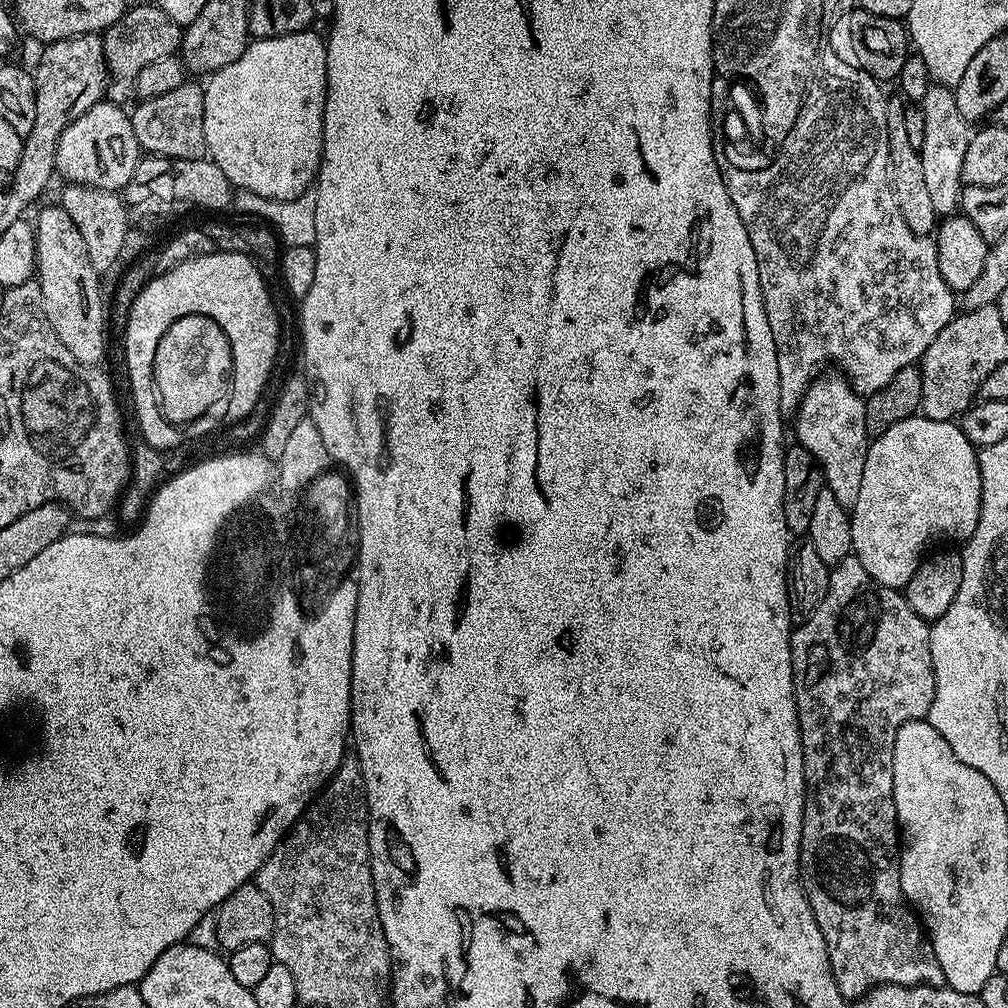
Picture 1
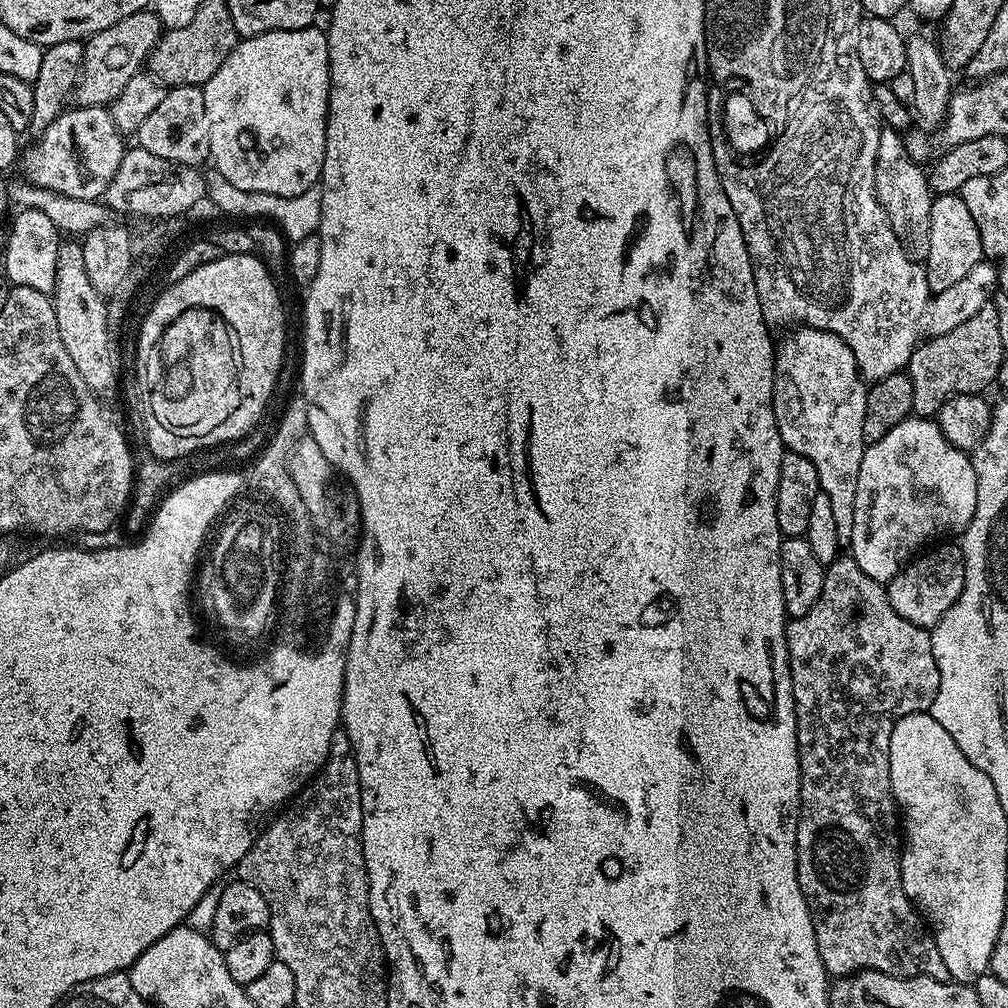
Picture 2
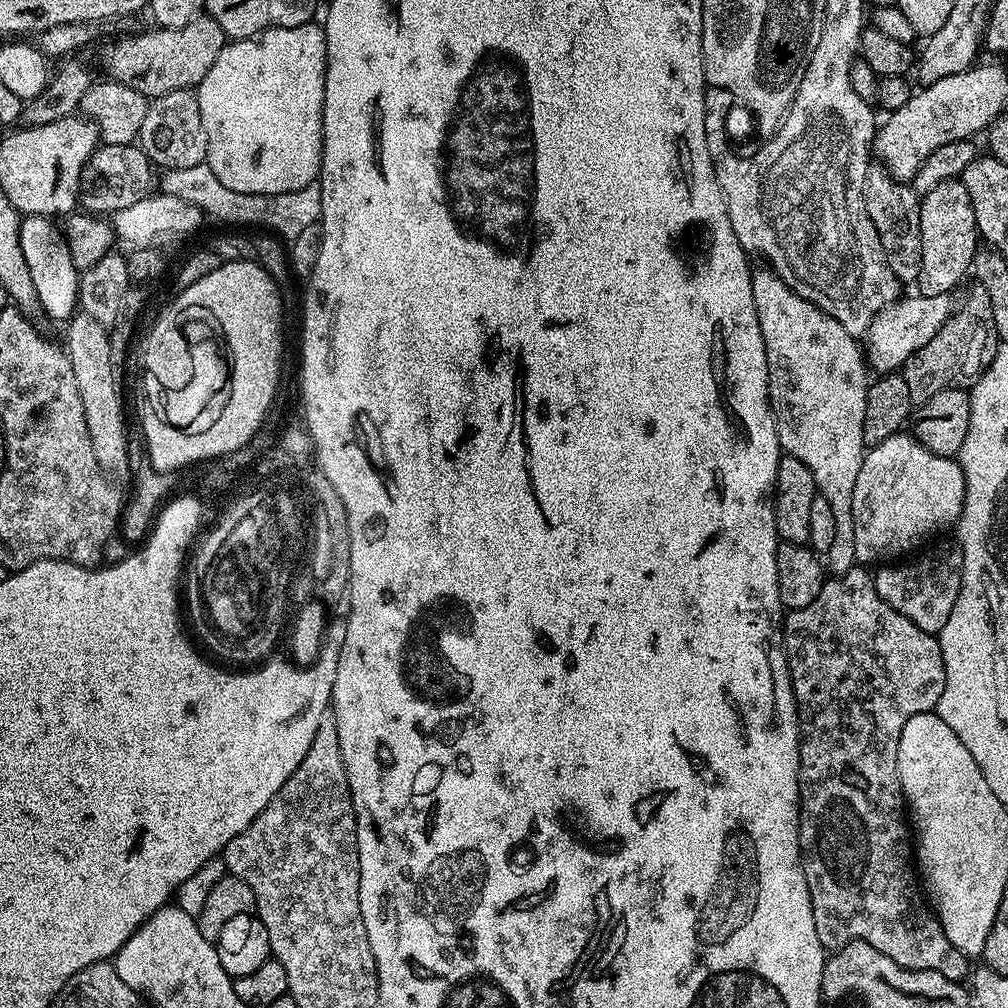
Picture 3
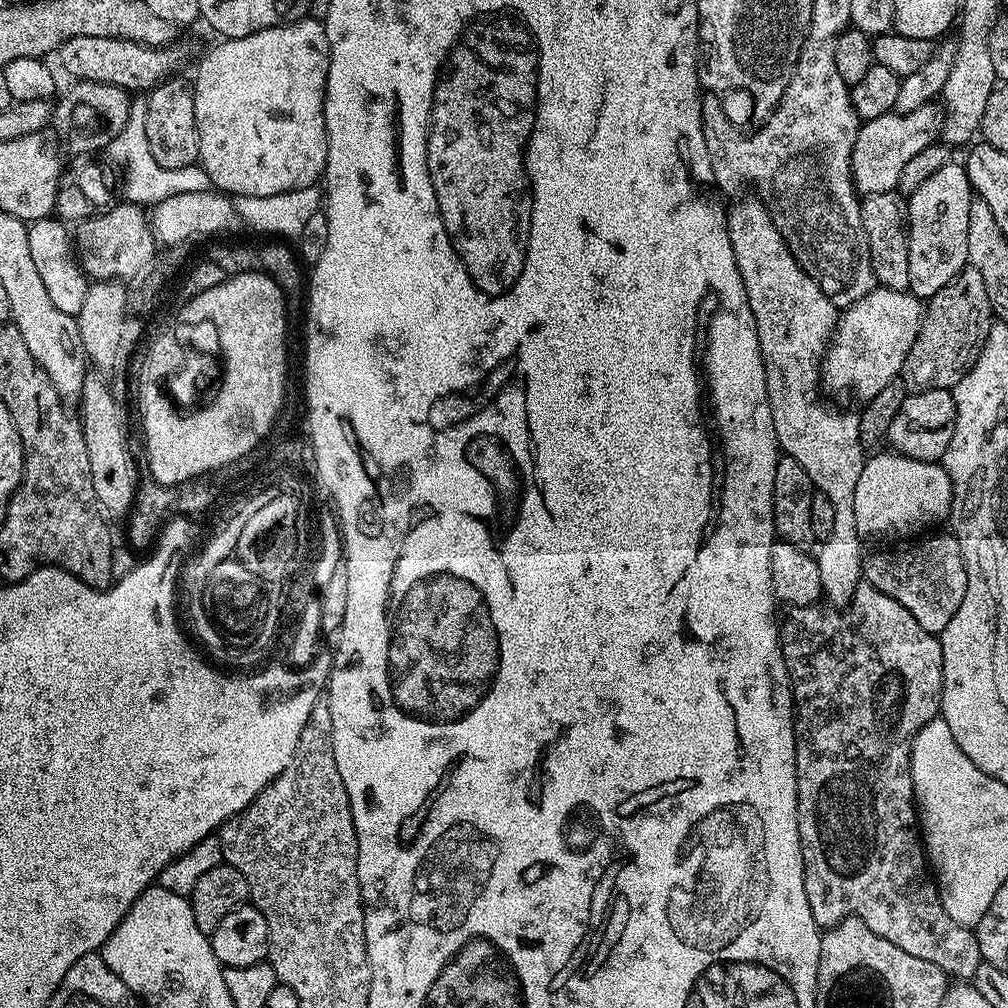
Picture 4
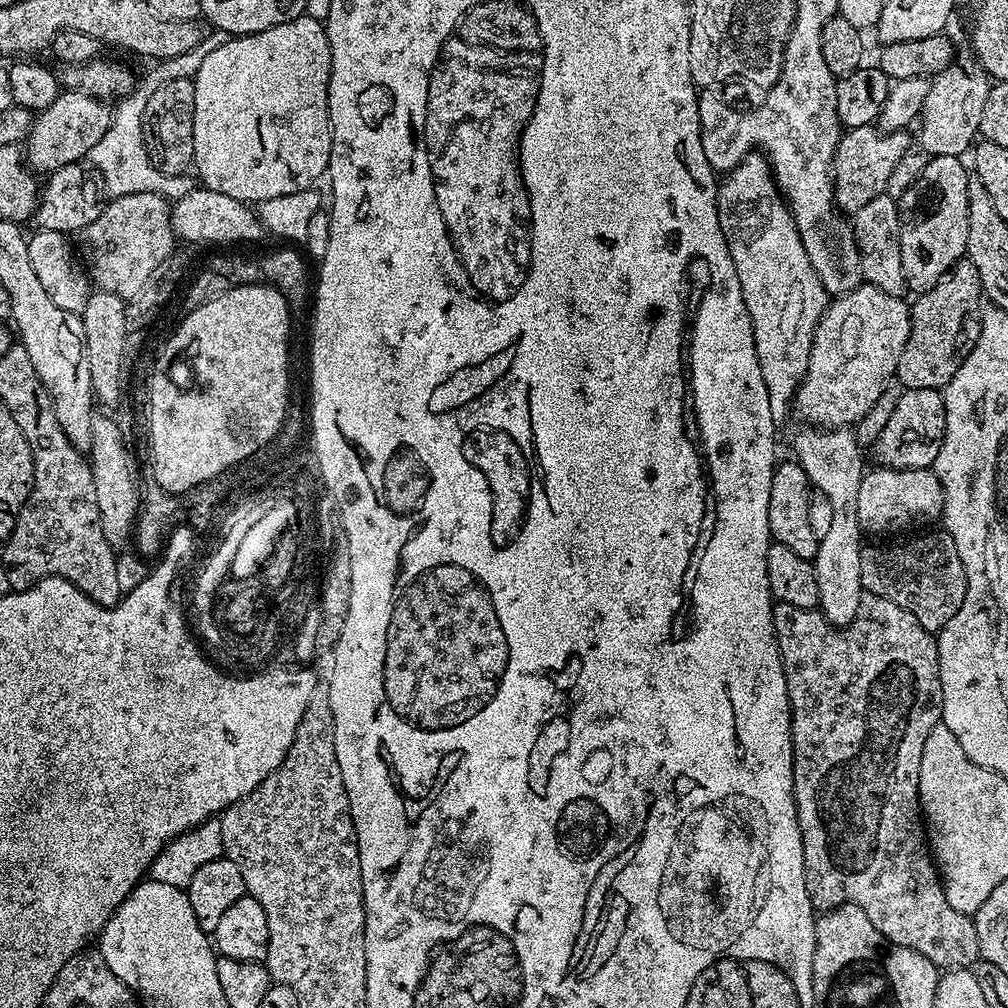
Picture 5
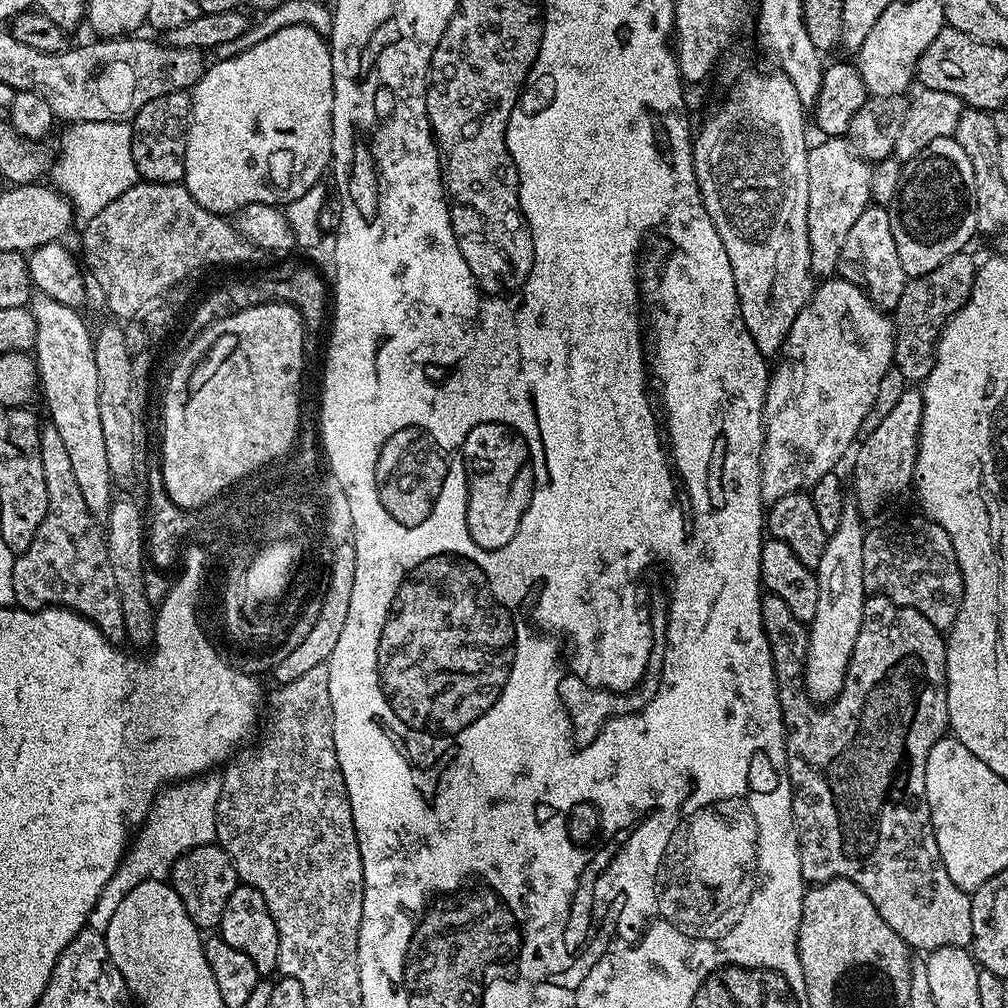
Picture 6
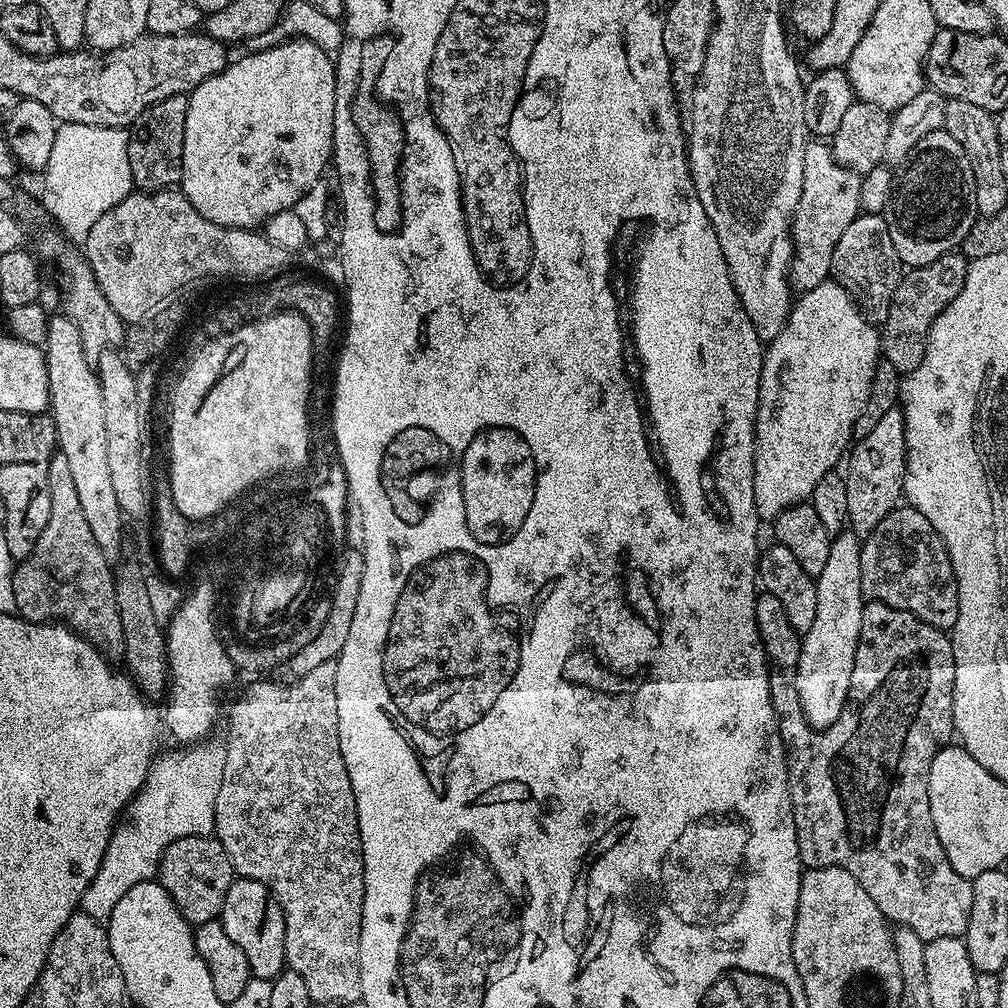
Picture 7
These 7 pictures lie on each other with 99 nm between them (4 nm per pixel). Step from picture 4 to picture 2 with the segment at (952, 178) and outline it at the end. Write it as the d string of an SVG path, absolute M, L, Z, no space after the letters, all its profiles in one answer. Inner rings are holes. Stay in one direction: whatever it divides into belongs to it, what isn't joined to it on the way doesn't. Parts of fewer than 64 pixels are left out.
M954 192L937 195L930 206L930 254L924 270L933 294L966 278L966 273L974 270L983 256L982 238L978 234L978 226L974 226L974 218L966 202L962 202L960 195Z

